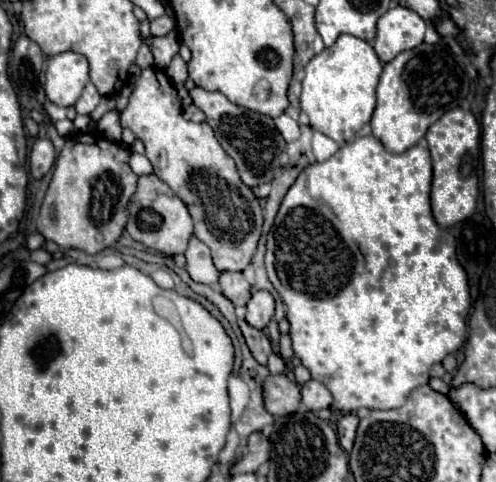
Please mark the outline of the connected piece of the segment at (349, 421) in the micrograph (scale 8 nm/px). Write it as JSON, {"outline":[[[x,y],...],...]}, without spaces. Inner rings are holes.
{"outline":[[[346,414],[338,422],[338,442],[340,442],[340,446],[346,452],[352,450],[354,436],[356,436],[356,428],[358,428],[358,416],[356,414]]]}

